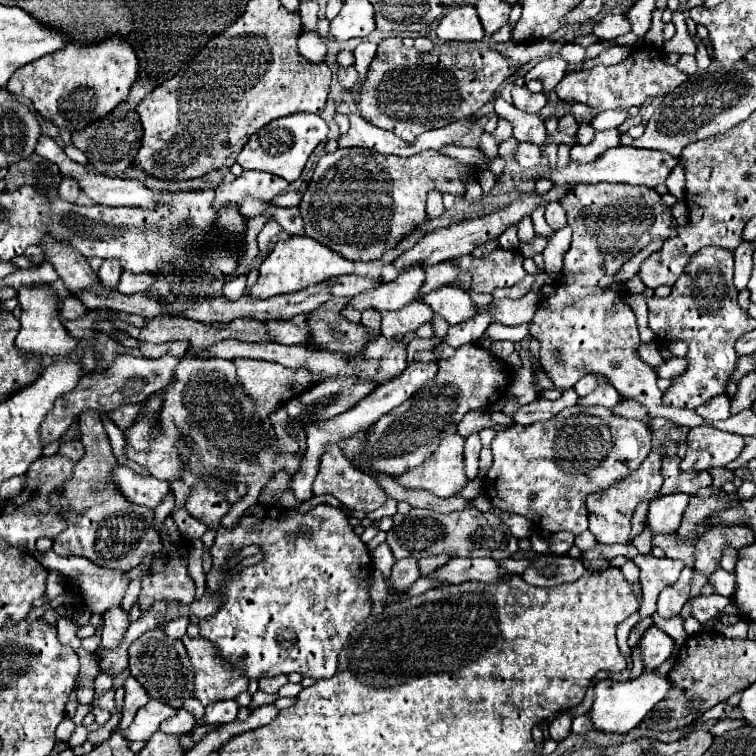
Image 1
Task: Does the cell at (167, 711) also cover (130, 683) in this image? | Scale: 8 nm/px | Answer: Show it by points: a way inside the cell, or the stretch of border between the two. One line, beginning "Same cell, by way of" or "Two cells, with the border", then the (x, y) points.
Two cells, with the border (120, 730), (126, 730), (129, 727), (129, 724), (135, 719), (137, 712), (150, 699)

